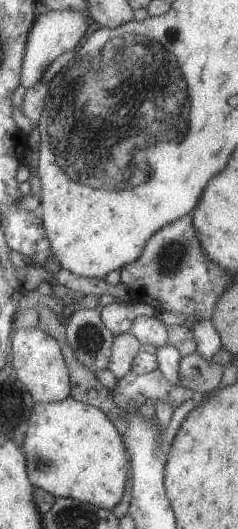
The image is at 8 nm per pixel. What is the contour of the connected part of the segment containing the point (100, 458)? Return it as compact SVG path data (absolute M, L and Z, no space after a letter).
M70 395L58 402L33 404L21 448L29 481L55 498L71 498L111 510L125 493L125 475L130 463L122 437L100 409L75 401Z

